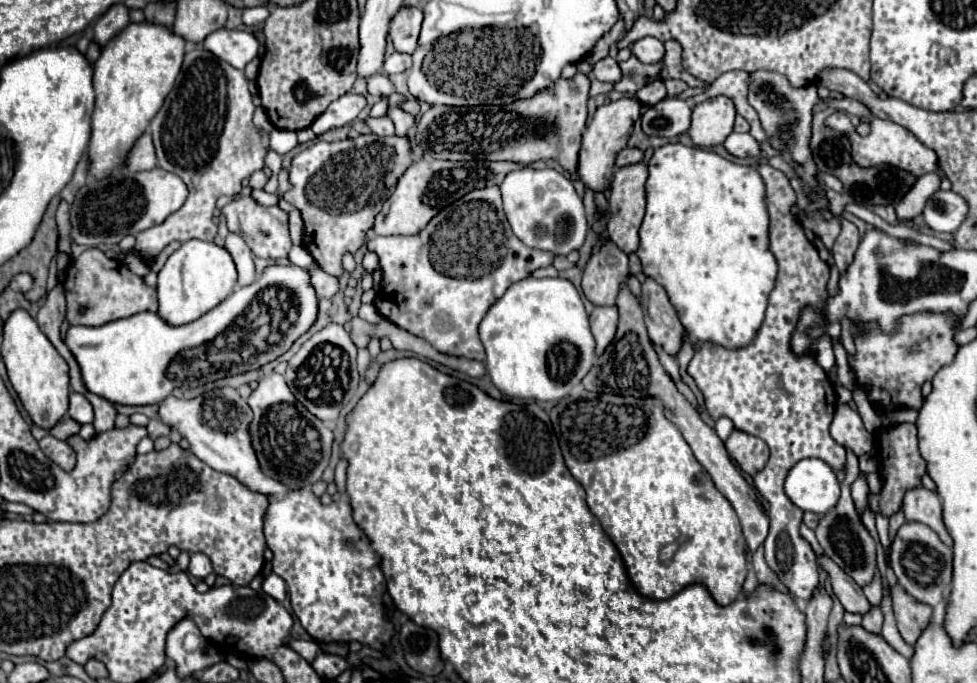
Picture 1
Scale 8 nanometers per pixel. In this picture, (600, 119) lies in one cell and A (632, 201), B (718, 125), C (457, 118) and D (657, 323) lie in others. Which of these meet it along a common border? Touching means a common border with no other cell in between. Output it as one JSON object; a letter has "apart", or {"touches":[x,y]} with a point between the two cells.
{"A":{"touches":[612,177]},"B":"apart","C":{"touches":[578,152]},"D":"apart"}

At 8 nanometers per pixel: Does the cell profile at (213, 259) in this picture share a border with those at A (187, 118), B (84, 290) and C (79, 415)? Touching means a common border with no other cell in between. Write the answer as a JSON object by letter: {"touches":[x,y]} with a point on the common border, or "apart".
{"A":{"touches":[197,238]},"B":{"touches":[157,298]},"C":"apart"}

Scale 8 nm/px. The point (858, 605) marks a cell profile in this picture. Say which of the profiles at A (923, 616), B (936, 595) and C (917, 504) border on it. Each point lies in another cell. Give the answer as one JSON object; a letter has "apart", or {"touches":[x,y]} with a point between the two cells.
{"A":"apart","B":"apart","C":"apart"}

